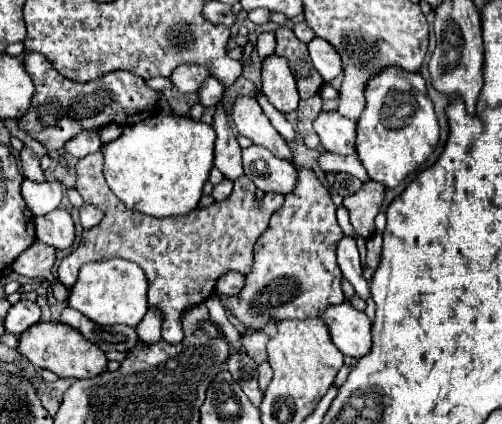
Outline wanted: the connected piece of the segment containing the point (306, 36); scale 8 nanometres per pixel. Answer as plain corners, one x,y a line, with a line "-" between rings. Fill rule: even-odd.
300,21
300,23
296,23
294,27
292,27
292,31
294,31
294,35
302,41
302,43
310,43
312,39
314,39
314,33
312,33
312,29
304,23
304,21

